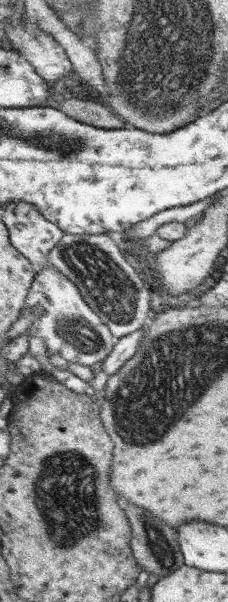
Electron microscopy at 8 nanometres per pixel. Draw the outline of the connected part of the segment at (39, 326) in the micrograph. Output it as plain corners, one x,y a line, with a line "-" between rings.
51,264
39,272
38,276
34,290
30,294
30,302
22,315
27,316
35,312
35,308
44,309
45,313
35,318
33,325
25,334
29,338
44,339
49,353
53,355
60,355
69,362
97,369
114,353
120,339
116,338
114,332
106,326
102,314
90,306
90,301
79,289
78,283
71,280
62,270

